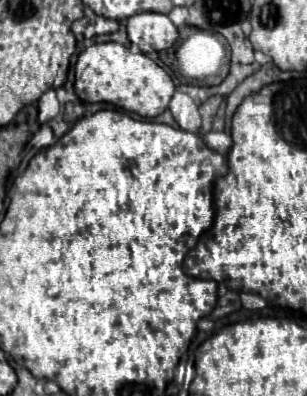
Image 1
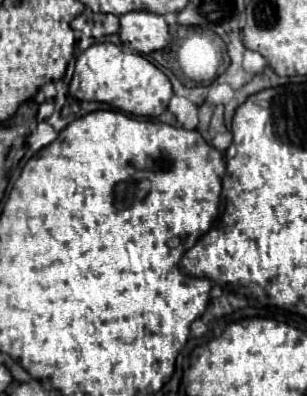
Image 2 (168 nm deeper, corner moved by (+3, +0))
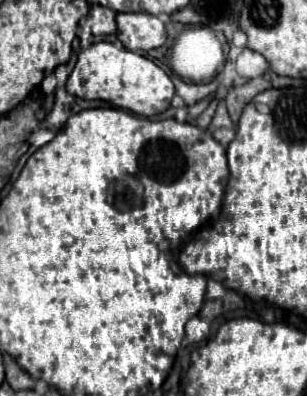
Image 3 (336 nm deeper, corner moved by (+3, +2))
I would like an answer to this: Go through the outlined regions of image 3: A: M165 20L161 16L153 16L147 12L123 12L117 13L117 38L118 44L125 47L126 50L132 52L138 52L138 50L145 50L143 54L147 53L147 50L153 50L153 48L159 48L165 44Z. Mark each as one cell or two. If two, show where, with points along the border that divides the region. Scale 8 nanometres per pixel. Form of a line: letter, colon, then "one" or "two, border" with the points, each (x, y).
A: one

